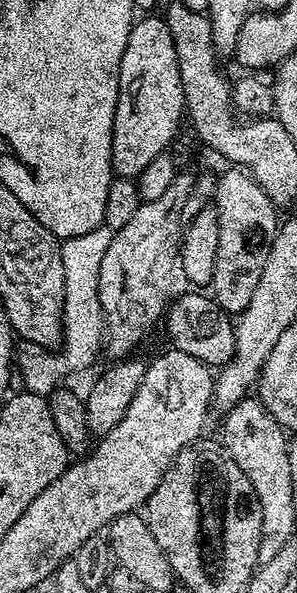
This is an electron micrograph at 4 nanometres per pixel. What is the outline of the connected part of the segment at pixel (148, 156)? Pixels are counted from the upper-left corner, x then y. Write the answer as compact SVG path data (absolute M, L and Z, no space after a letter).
M154 16L139 18L128 33L128 45L124 45L124 57L120 61L118 78L118 100L112 125L112 165L119 179L137 180L140 173L153 159L167 150L174 139L178 126L184 123L186 102L184 89L180 85L180 65L176 61L176 45L172 45L172 33L168 33L165 18Z

